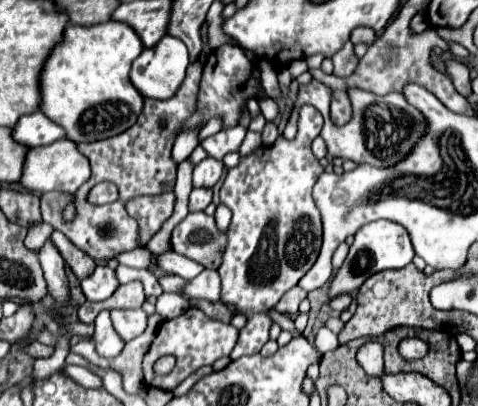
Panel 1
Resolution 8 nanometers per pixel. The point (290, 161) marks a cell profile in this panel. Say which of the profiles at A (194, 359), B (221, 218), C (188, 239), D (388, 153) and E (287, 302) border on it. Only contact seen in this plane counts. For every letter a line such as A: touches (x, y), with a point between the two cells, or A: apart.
A: touches (234, 342)
B: touches (231, 215)
C: touches (223, 251)
D: touches (298, 120)
E: touches (283, 295)

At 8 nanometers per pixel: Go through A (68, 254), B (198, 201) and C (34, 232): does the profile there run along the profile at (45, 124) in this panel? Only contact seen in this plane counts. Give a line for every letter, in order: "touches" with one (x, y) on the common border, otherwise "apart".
A: apart
B: apart
C: apart

